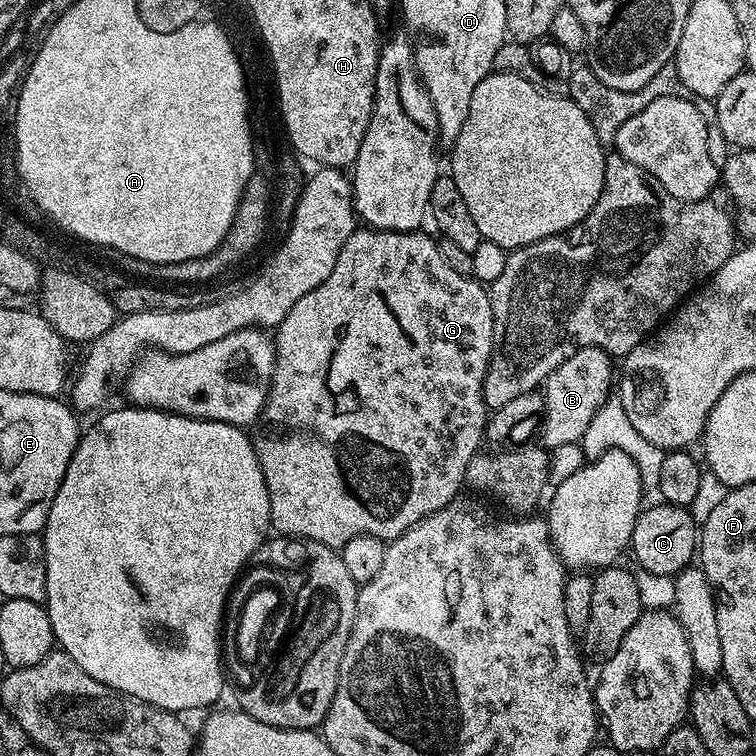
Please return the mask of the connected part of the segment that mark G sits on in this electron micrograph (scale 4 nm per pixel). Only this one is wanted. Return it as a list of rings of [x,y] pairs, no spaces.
[[[357,230],[353,232],[352,237],[342,246],[342,250],[338,254],[338,262],[334,262],[334,270],[330,270],[330,276],[326,278],[326,282],[322,282],[322,286],[314,286],[314,290],[310,290],[310,294],[298,298],[298,302],[294,302],[294,306],[286,314],[286,318],[275,329],[274,343],[276,346],[276,365],[274,366],[274,374],[272,375],[272,385],[268,388],[268,397],[264,403],[264,408],[260,412],[260,418],[254,425],[254,431],[251,433],[250,439],[256,457],[262,468],[262,478],[265,479],[266,490],[270,496],[270,514],[272,515],[272,528],[282,536],[298,536],[313,545],[339,550],[343,548],[346,542],[350,542],[350,538],[355,536],[373,536],[385,542],[397,540],[399,536],[406,530],[410,530],[422,518],[426,518],[430,514],[434,514],[438,510],[442,510],[442,506],[449,504],[451,500],[457,499],[461,495],[460,487],[465,487],[466,481],[464,475],[470,466],[470,462],[478,454],[476,448],[486,440],[486,429],[488,426],[489,409],[484,406],[484,376],[488,372],[488,360],[492,357],[492,335],[494,334],[494,322],[492,321],[492,297],[489,289],[481,284],[479,280],[472,276],[463,276],[458,274],[458,270],[454,270],[446,262],[446,258],[442,258],[440,253],[440,245],[434,239],[424,233],[424,230],[414,232],[378,232],[375,230]]]

